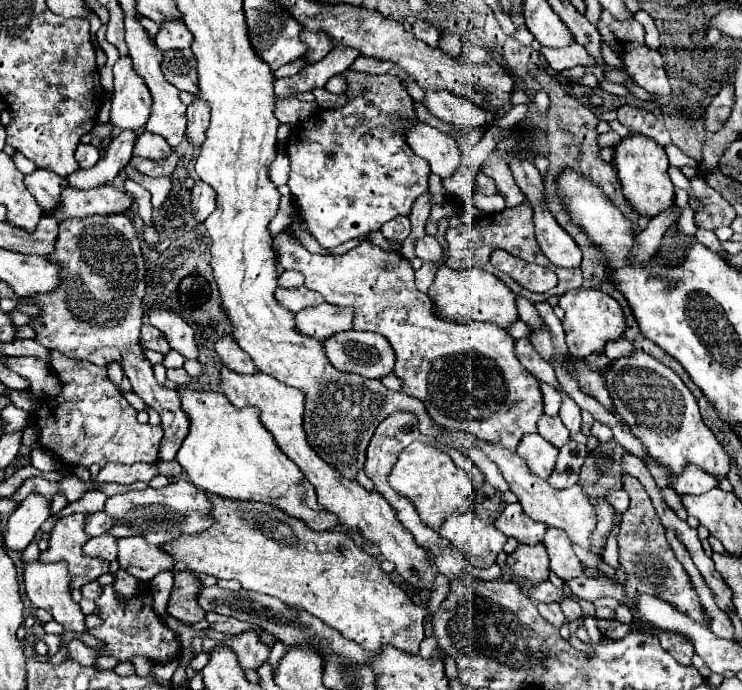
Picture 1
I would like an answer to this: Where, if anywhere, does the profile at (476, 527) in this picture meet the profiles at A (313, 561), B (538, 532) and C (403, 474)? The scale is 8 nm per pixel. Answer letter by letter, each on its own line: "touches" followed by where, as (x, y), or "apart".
A: apart
B: touches (500, 530)
C: touches (451, 515)

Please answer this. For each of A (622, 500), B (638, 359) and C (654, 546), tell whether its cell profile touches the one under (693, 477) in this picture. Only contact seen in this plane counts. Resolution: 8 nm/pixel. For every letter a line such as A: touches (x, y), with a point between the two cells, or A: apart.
A: apart
B: touches (699, 468)
C: apart

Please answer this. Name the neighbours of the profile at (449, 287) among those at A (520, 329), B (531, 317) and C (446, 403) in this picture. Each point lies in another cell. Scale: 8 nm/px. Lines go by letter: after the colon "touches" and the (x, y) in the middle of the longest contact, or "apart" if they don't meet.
A: touches (512, 322)
B: touches (516, 307)
C: touches (460, 321)

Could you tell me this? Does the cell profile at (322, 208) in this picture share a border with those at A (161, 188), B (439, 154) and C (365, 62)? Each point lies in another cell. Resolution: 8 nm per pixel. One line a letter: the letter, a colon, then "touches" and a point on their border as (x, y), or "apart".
A: apart
B: touches (413, 151)
C: touches (367, 73)

